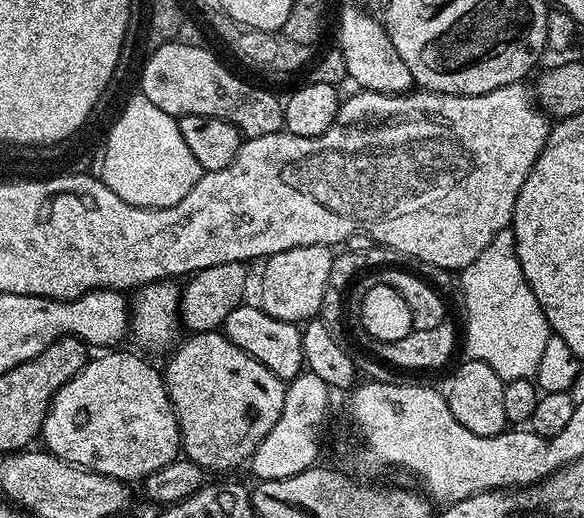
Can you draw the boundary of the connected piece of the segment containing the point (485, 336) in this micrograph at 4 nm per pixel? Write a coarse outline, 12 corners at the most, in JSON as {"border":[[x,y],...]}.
{"border":[[515,233],[459,277],[464,356],[532,378],[552,331]]}

